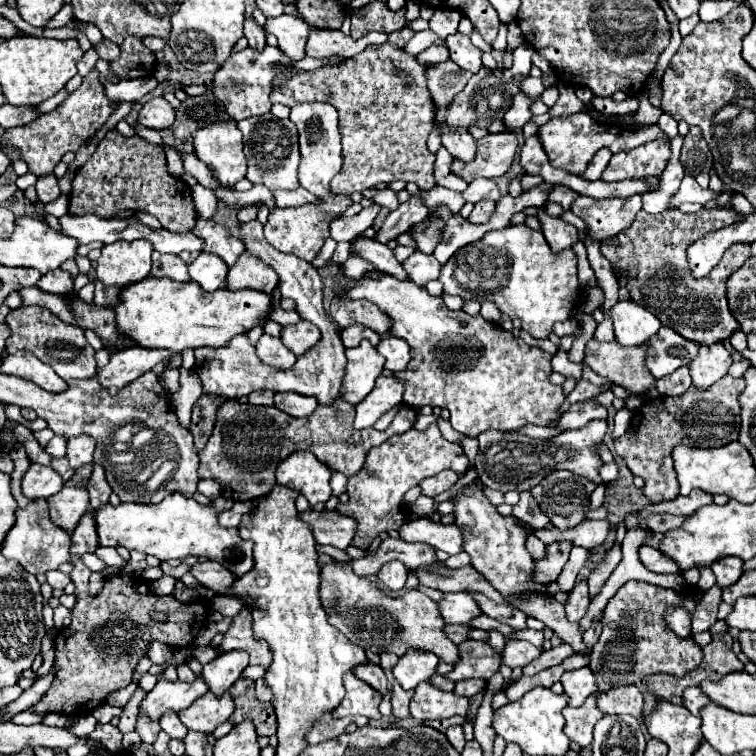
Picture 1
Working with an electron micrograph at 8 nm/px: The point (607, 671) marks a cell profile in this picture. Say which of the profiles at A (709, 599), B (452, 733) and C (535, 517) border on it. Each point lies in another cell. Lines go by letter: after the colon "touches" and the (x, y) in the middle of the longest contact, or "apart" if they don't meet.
A: touches (696, 605)
B: apart
C: apart

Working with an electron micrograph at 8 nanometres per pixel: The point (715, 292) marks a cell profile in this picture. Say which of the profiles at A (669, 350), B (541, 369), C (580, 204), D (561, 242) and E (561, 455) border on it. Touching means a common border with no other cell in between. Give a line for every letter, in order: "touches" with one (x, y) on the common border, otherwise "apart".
A: touches (681, 334)
B: apart
C: touches (622, 231)
D: apart
E: apart

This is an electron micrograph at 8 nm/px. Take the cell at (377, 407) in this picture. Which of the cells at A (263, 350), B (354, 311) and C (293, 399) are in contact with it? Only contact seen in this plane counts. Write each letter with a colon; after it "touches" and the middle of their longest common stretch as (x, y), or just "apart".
A: apart
B: apart
C: apart

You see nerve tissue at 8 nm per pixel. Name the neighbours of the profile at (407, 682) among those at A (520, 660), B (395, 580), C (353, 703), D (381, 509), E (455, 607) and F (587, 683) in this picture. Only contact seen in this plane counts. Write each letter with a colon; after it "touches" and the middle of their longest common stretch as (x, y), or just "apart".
A: apart
B: apart
C: apart
D: apart
E: apart
F: apart

